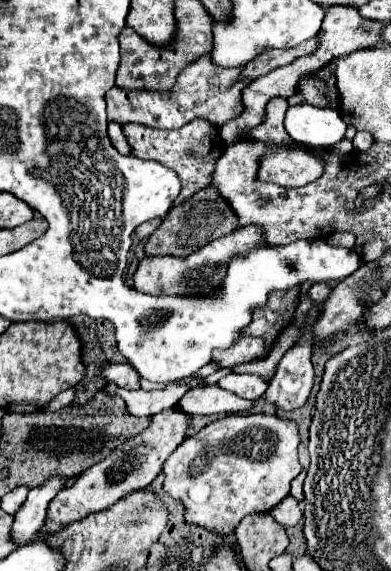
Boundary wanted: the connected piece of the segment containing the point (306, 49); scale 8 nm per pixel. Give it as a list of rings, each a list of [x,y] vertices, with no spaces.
[[[315,36],[315,38],[311,38],[311,40],[307,40],[307,42],[299,44],[299,46],[293,46],[293,48],[285,48],[285,50],[277,50],[277,48],[275,48],[275,50],[269,50],[269,52],[261,54],[259,58],[251,60],[251,62],[245,66],[243,76],[251,78],[251,80],[255,80],[255,78],[259,78],[259,76],[265,76],[265,74],[269,74],[271,70],[293,62],[293,60],[299,58],[299,56],[313,54],[313,52],[317,50],[317,46],[319,46],[319,38]]]

